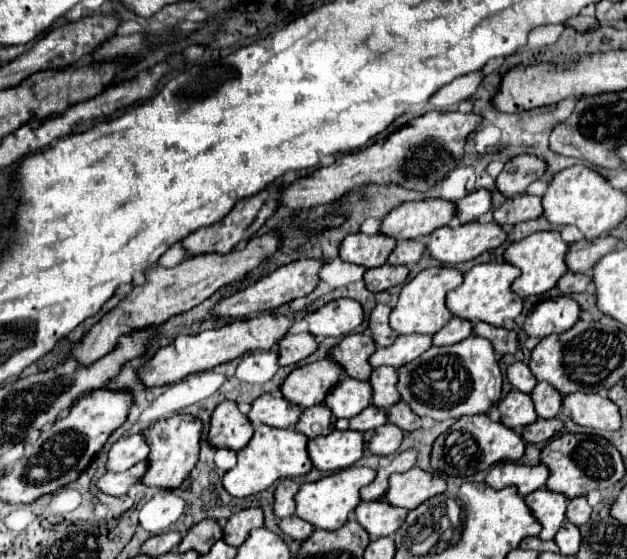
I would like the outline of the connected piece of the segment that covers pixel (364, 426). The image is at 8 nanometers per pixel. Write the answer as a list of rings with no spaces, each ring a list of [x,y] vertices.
[[[370,405],[366,407],[362,413],[358,413],[358,417],[350,417],[350,419],[338,419],[336,421],[336,429],[358,429],[358,431],[368,431],[368,429],[376,429],[380,425],[384,425],[388,421],[388,413],[382,407]]]

